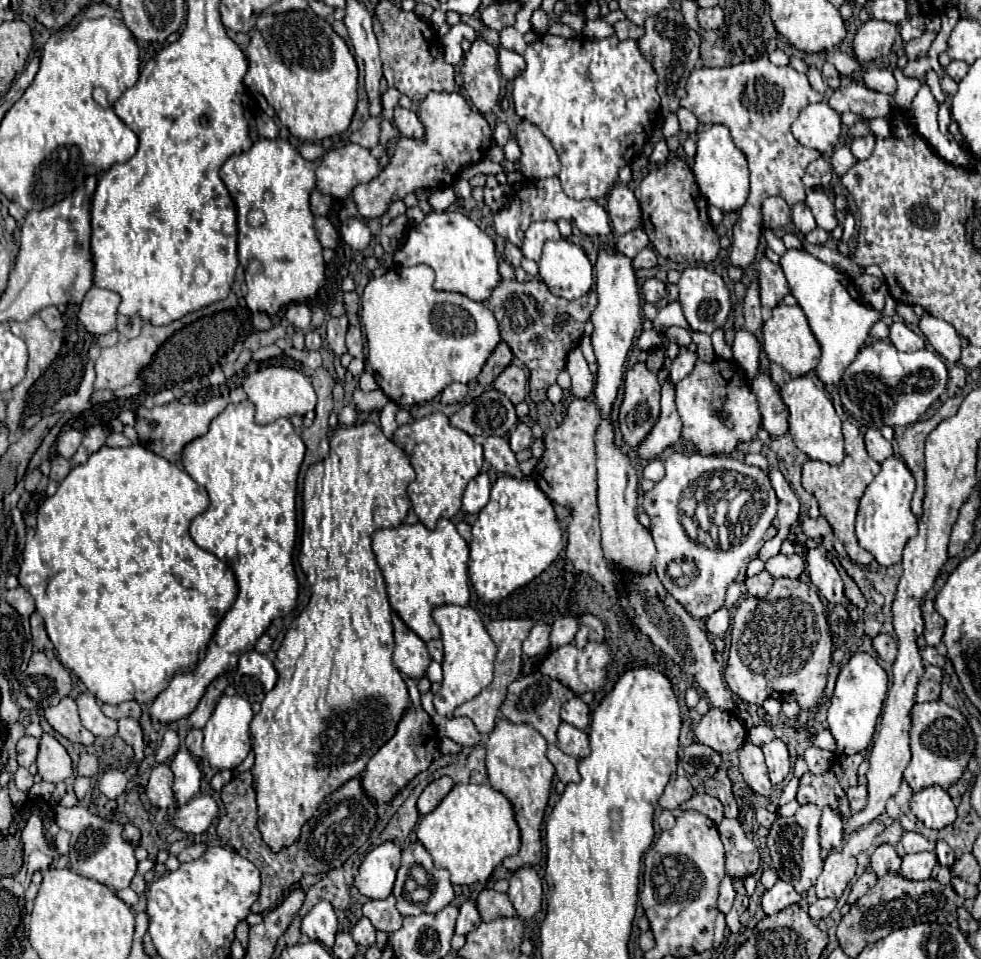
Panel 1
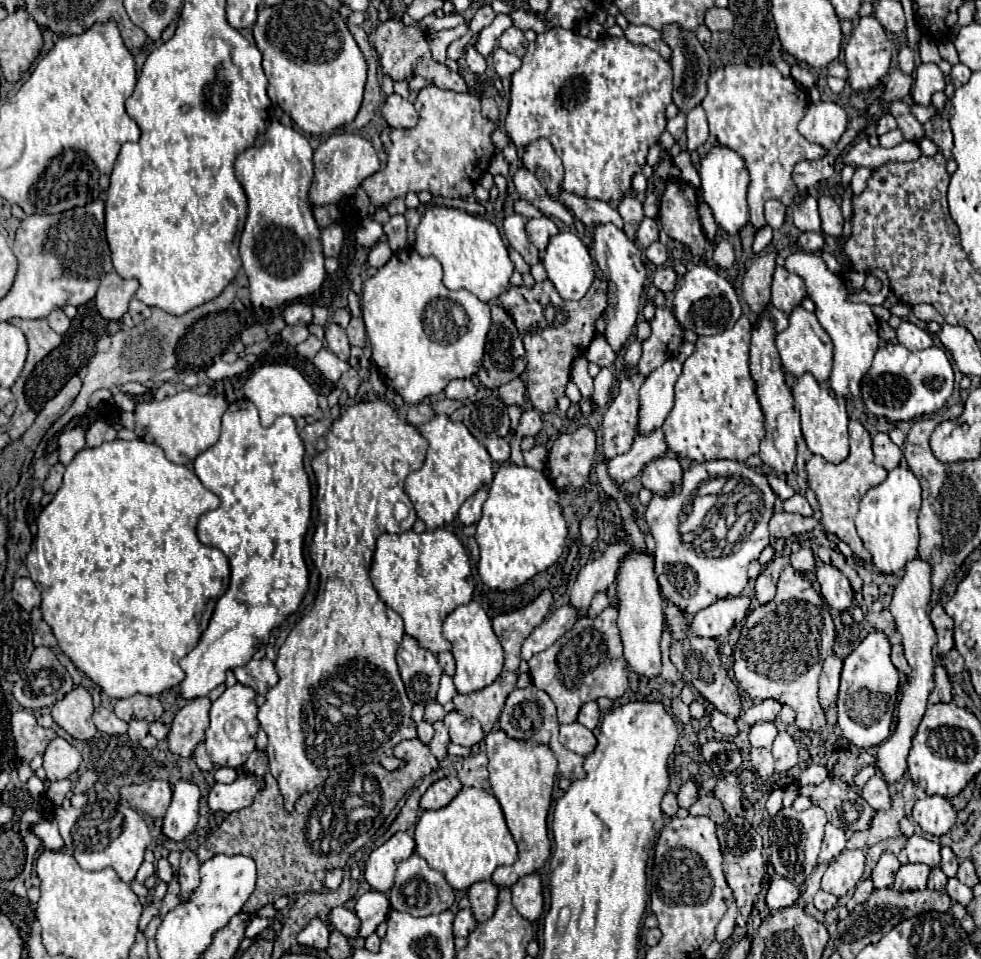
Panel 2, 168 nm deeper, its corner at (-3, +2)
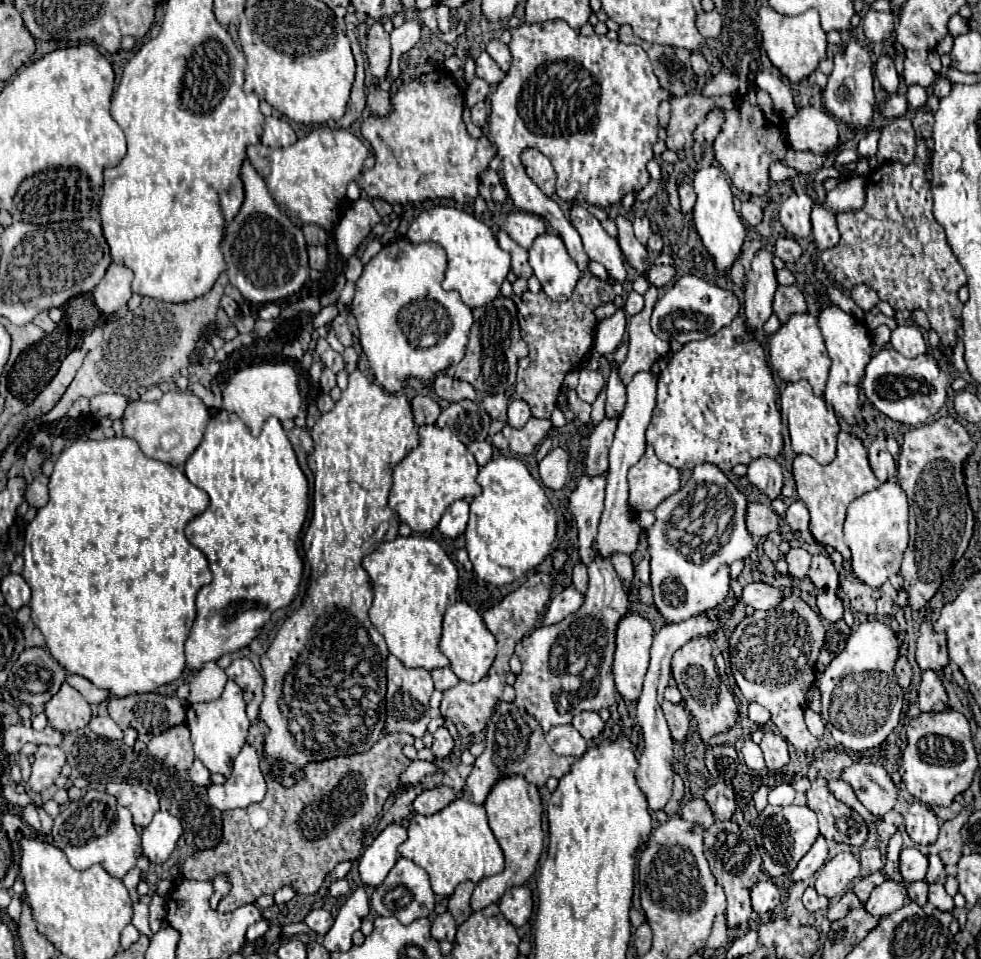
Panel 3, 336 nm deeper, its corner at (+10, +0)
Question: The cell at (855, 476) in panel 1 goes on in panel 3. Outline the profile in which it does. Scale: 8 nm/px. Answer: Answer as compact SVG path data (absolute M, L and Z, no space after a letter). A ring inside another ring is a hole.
M841 431L839 443L837 443L837 457L825 467L813 465L813 459L809 455L797 455L793 461L793 477L797 483L797 495L807 505L807 509L811 513L809 529L811 529L813 537L819 543L839 551L843 555L843 559L849 559L851 553L849 553L849 547L845 545L845 539L843 539L843 521L845 521L847 505L853 499L857 499L859 495L873 491L881 485L869 467L867 449L861 443L861 439L857 439L851 433Z

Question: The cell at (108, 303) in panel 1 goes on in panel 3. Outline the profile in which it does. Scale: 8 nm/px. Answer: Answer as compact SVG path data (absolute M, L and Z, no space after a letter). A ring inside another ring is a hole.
M111 263L105 277L93 291L95 305L103 313L117 313L133 295L131 281L133 281L131 269L127 269L125 265L119 265L119 263Z

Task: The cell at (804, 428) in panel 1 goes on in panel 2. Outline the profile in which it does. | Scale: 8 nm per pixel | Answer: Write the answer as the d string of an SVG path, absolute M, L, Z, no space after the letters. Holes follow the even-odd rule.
M810 373L796 379L792 387L796 407L802 417L802 435L808 449L816 455L822 455L828 463L840 463L848 457L848 415L836 403L836 397L822 387Z

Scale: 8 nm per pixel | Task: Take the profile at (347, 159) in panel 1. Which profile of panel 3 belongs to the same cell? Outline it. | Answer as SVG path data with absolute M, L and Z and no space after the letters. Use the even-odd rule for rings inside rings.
M317 127L289 147L277 151L255 145L247 149L247 155L251 165L265 177L277 203L285 203L289 209L297 211L303 223L313 223L331 231L337 219L337 205L345 197L349 181L357 179L361 173L369 149L361 139L345 129Z

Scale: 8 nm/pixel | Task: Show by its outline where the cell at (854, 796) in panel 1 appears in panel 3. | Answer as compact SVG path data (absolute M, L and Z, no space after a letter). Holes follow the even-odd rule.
M855 761L843 769L841 779L851 785L857 799L877 817L889 813L897 803L897 787L889 773L877 763Z

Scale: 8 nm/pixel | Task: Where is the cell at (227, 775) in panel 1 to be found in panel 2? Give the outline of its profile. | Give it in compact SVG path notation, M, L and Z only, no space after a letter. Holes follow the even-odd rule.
M220 767L220 769L216 769L214 779L218 783L234 783L238 779L238 771L232 769L232 767Z

